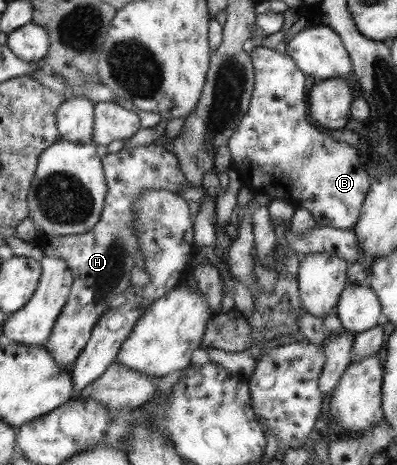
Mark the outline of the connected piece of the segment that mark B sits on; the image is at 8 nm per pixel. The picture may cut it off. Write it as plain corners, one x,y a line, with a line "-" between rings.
266,47
252,48
250,60
255,81
252,84
251,100
236,131
226,142
231,155
231,168
237,173
242,185
247,186
262,202
280,199
295,209
308,211
316,226
352,230
360,216
360,207
371,182
354,147
318,132
306,121
308,102
304,98
304,73
292,60
277,53
276,48

